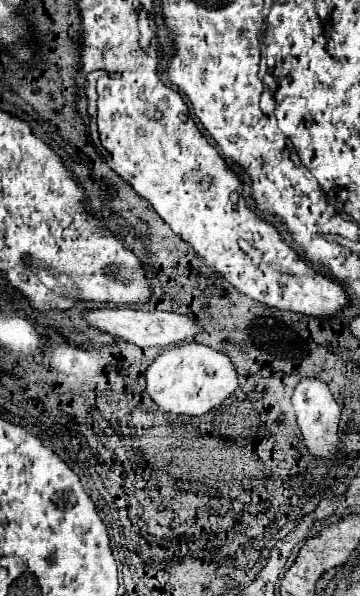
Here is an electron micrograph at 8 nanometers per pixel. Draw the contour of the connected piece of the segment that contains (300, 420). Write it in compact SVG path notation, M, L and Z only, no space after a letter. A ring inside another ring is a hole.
M301 379L299 385L293 391L293 407L295 407L295 415L297 415L297 425L303 433L305 445L307 449L321 459L323 463L333 463L335 461L335 453L339 451L339 435L337 435L337 423L341 417L341 407L335 403L327 383L323 379Z

